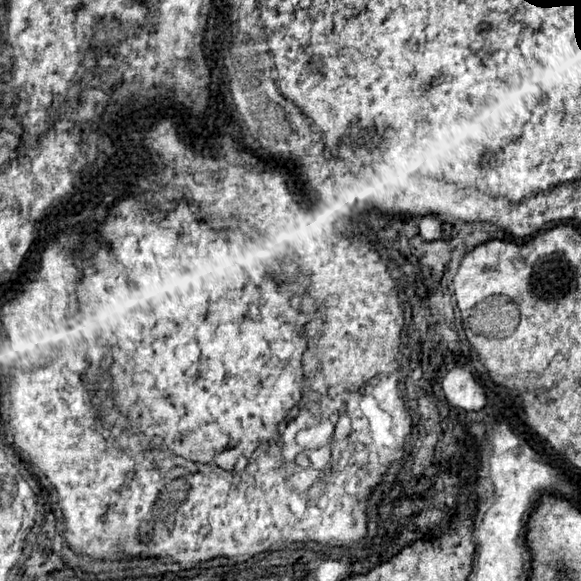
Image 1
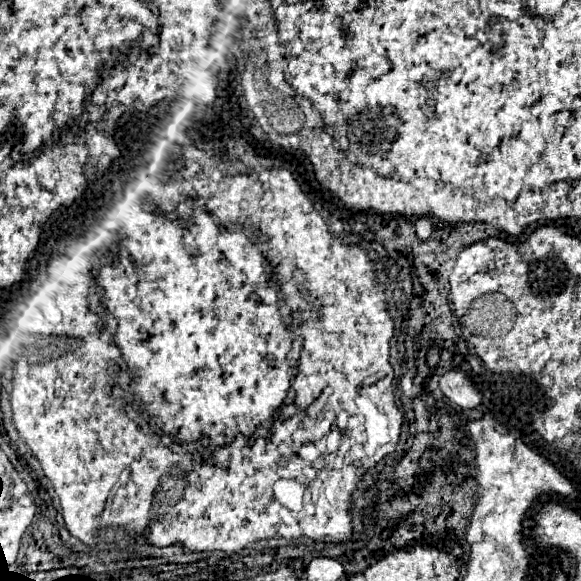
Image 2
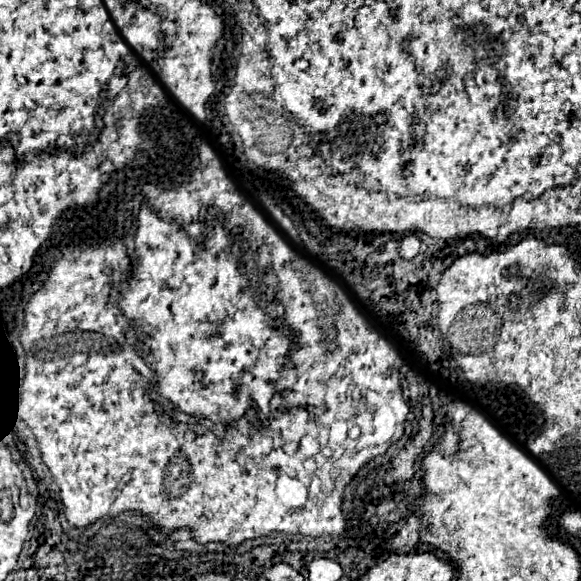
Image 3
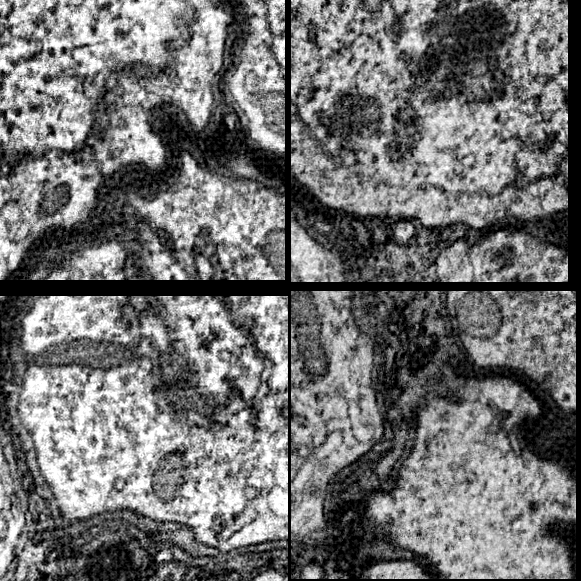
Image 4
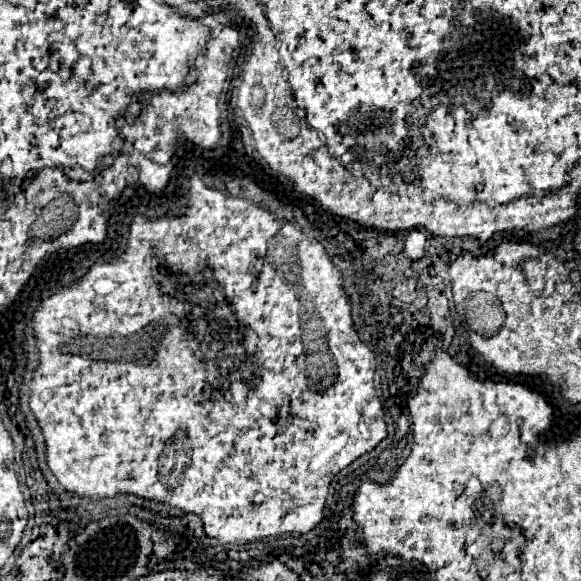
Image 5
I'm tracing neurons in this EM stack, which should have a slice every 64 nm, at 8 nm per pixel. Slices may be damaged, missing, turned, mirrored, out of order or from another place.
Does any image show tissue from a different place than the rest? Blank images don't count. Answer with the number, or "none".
none

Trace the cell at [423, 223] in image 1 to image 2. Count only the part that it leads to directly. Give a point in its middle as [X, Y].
[425, 227]

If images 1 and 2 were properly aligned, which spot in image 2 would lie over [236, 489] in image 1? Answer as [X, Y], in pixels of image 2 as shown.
[232, 488]

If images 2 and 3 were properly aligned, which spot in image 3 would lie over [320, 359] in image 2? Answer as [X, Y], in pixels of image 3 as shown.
[330, 352]

